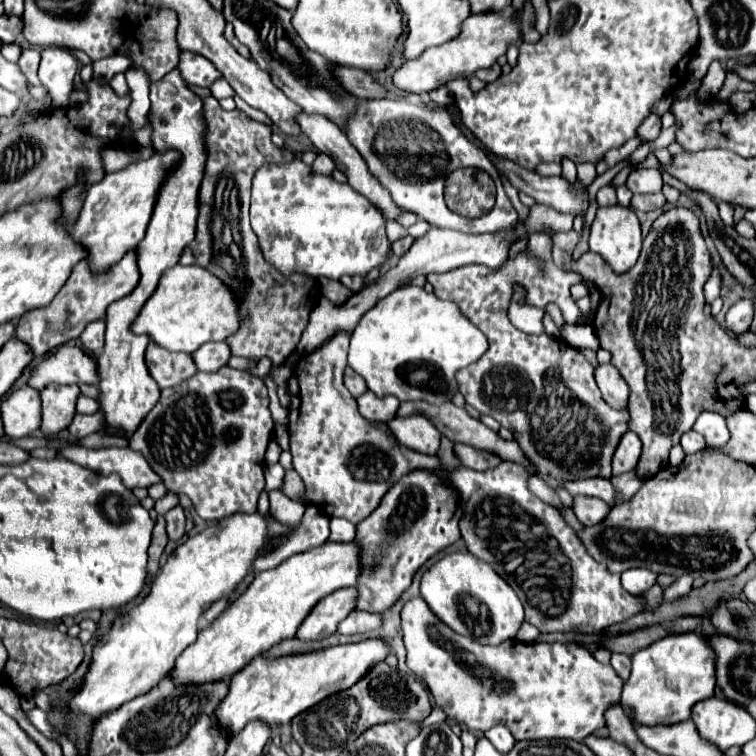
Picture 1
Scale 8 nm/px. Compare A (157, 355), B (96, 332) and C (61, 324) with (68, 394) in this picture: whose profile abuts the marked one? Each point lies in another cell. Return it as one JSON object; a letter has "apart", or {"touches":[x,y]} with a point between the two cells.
{"A":"apart","B":"apart","C":"apart"}

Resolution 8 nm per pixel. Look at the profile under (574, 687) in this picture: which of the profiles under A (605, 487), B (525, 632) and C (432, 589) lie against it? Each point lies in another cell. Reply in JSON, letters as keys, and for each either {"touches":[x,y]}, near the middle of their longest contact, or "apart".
{"A":"apart","B":{"touches":[524,642]},"C":{"touches":[458,632]}}

